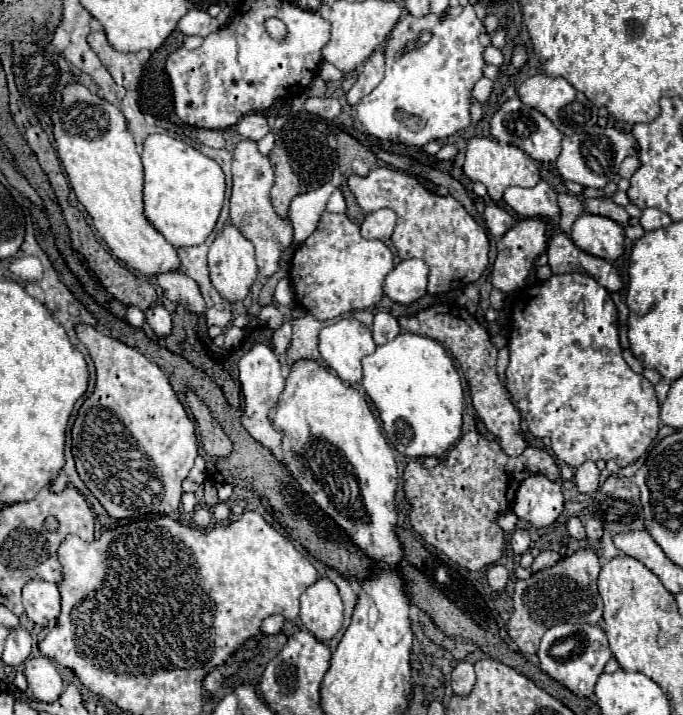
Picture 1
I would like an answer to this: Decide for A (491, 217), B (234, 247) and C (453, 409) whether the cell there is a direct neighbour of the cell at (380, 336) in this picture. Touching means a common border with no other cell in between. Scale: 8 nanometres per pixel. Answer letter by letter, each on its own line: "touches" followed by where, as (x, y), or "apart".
A: apart
B: apart
C: touches (391, 340)

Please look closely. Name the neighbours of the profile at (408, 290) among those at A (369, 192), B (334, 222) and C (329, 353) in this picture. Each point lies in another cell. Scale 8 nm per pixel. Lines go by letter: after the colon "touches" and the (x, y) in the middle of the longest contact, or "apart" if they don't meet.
A: touches (427, 267)
B: touches (383, 281)
C: apart

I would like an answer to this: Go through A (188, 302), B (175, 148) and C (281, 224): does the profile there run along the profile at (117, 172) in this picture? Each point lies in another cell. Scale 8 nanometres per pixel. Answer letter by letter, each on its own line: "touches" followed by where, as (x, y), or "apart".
A: touches (164, 271)
B: touches (143, 206)
C: apart

